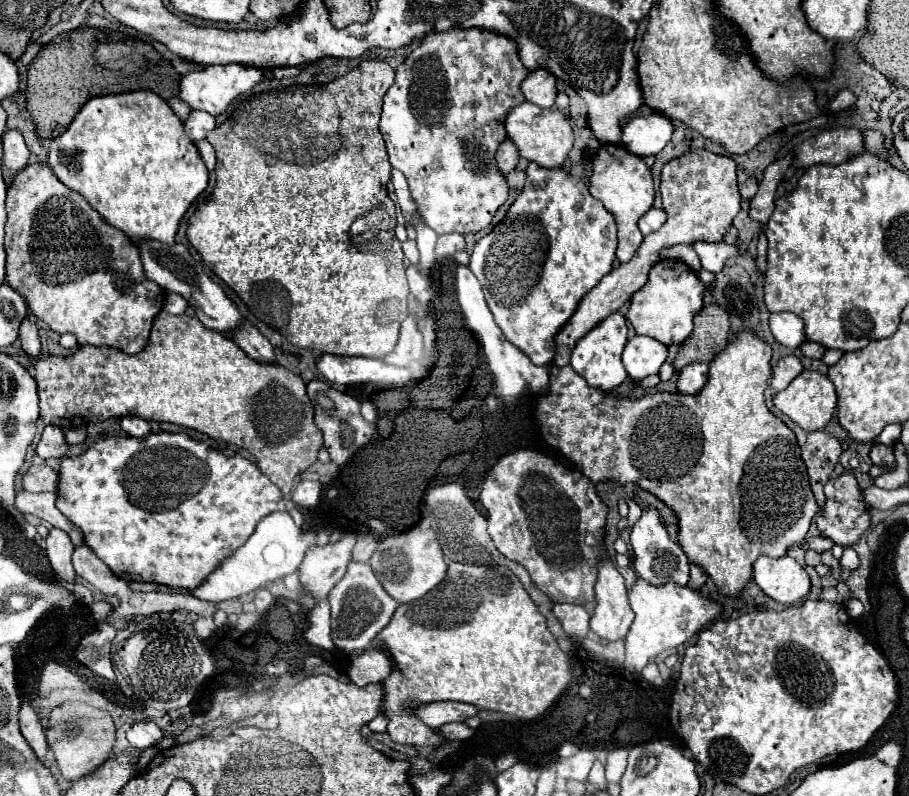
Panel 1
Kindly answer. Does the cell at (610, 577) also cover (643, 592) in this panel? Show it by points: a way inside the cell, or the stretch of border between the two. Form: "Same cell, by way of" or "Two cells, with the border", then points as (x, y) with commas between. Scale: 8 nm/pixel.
Two cells, with the border (625, 639), (635, 618), (634, 611), (630, 608), (628, 591)

